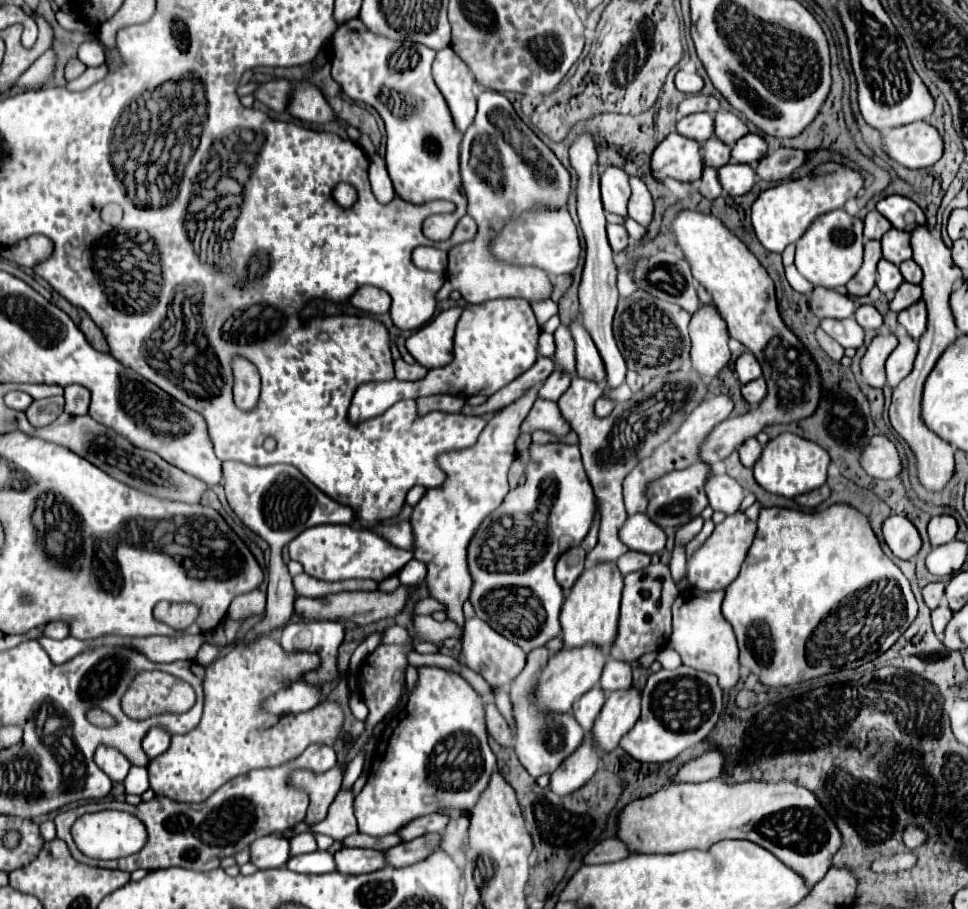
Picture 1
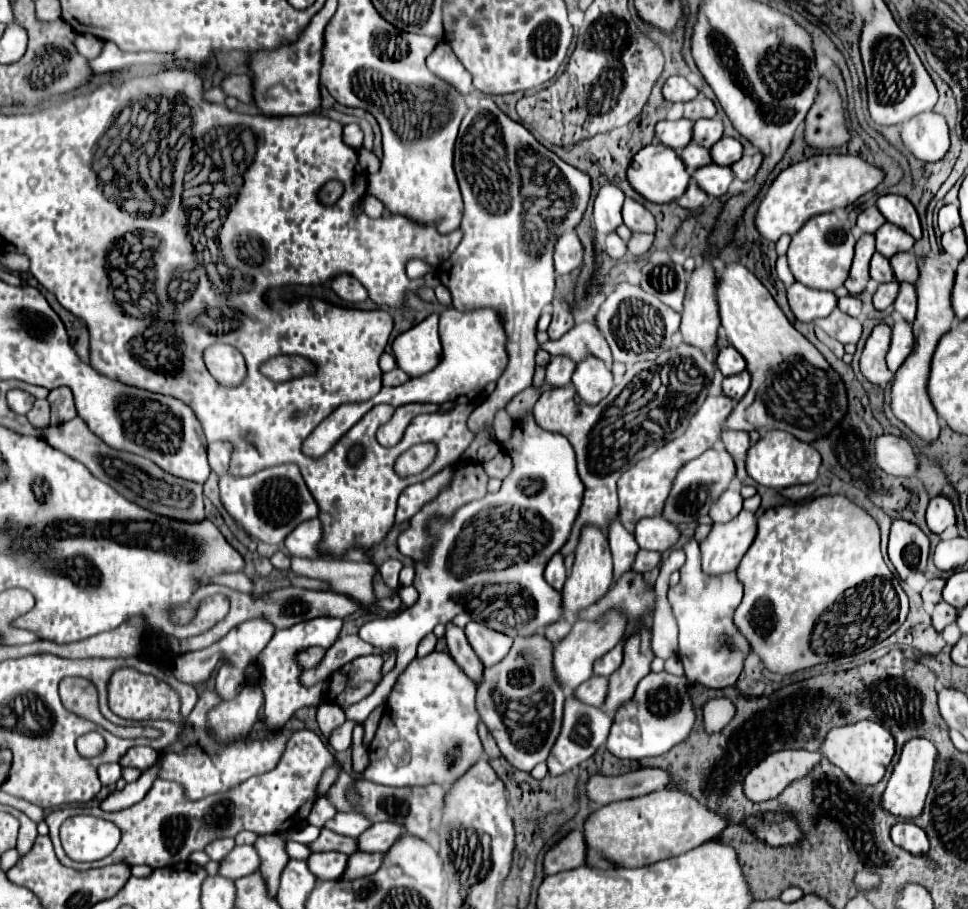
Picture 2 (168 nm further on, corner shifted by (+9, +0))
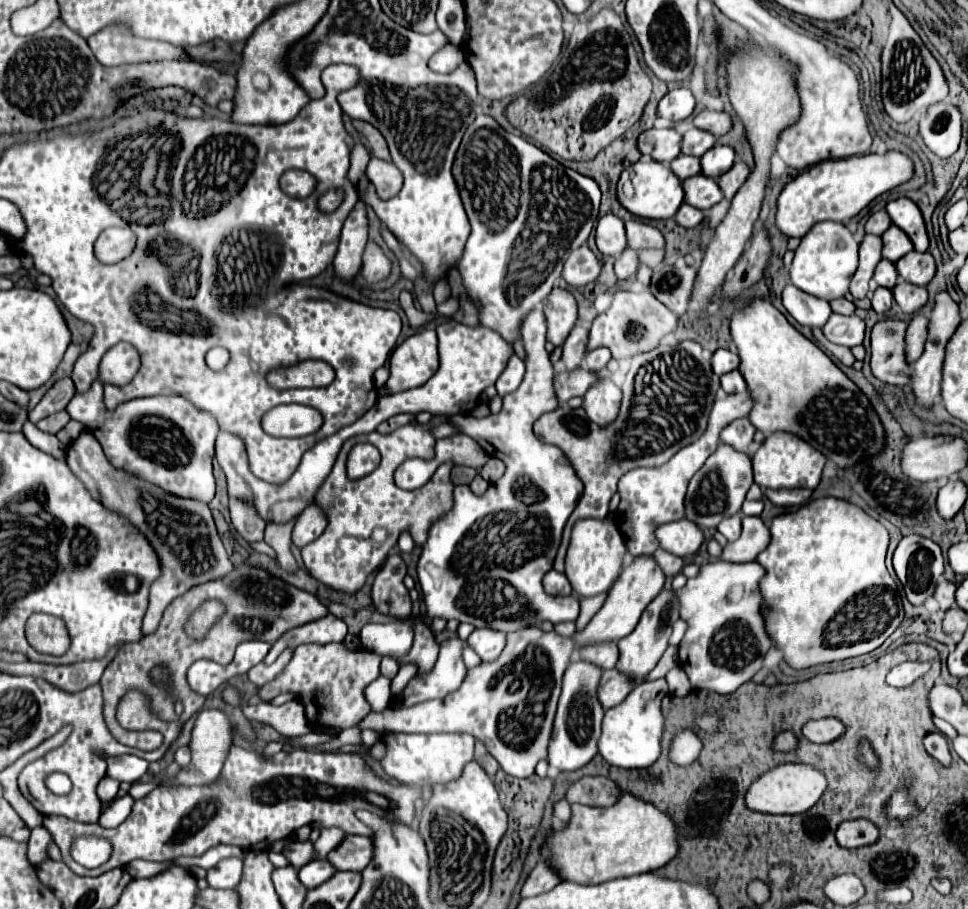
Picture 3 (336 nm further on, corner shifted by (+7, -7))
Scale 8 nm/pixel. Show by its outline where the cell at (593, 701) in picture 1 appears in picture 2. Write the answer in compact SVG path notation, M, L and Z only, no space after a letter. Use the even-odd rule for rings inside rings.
M593 675L575 689L575 697L581 699L583 703L593 705L593 707L603 707L605 695L607 695L607 683L609 683L607 677Z

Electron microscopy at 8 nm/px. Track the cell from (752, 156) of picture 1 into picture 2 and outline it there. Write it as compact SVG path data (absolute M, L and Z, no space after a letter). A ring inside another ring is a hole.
M723 137L719 139L719 143L715 143L715 147L711 147L711 159L715 165L729 167L735 161L739 161L741 155L743 155L743 145L731 137Z

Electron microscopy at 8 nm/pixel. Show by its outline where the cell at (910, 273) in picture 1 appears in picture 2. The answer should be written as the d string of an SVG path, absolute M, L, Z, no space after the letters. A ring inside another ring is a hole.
M903 251L903 253L893 255L889 261L891 261L891 267L893 267L895 279L897 279L899 283L901 283L901 281L915 283L915 281L919 279L919 261L917 261L917 255L915 255L915 253Z

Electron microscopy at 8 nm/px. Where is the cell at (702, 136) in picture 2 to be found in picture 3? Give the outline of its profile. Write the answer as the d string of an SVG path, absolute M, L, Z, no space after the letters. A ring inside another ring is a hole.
M691 128L683 134L683 144L681 144L681 152L683 154L693 154L693 156L703 156L709 148L713 148L717 142L717 138L705 130L699 128Z

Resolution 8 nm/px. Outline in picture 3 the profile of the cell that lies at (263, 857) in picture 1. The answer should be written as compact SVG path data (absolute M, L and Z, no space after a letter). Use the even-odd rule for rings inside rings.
M225 858L215 868L207 870L207 882L211 888L235 888L243 876L241 858Z

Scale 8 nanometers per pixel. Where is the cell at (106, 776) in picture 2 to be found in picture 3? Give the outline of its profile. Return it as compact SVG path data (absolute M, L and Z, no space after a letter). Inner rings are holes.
M105 776L97 786L97 794L103 802L111 802L117 796L117 790L119 790L119 782L109 778L109 776Z

